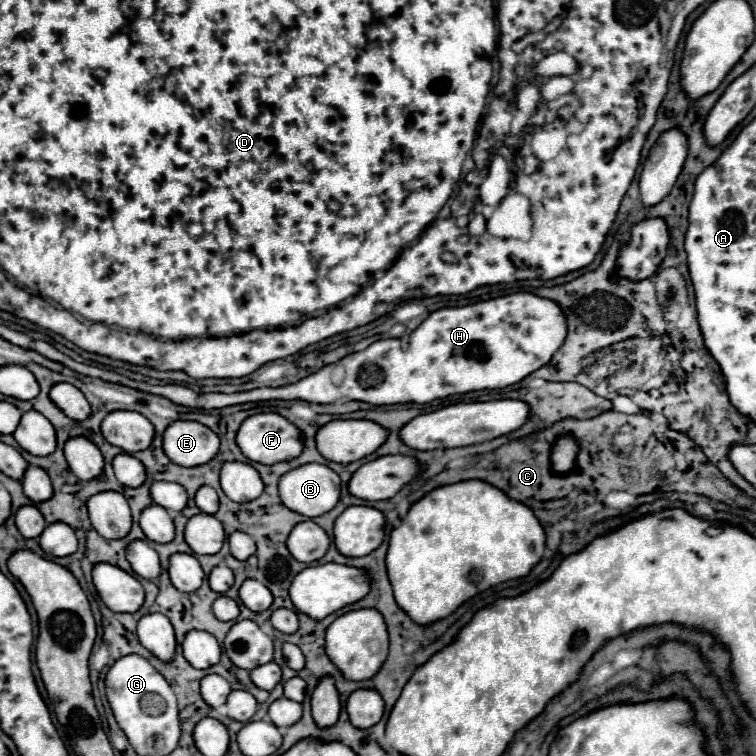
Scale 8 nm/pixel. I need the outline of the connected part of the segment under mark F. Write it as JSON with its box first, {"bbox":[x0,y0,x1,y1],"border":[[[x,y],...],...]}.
{"bbox":[236,413,302,465],"border":[[[258,413],[258,415],[244,419],[244,423],[240,425],[240,429],[236,433],[236,443],[250,461],[264,463],[264,465],[288,461],[302,453],[302,433],[288,419],[284,419],[278,413]]]}

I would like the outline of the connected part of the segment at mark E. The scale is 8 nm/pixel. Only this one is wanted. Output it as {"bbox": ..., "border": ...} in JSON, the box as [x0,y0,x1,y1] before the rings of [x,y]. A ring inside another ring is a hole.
{"bbox":[164,421,220,467],"border":[[[174,421],[164,431],[164,453],[170,461],[182,467],[208,463],[220,447],[218,435],[196,421]]]}

